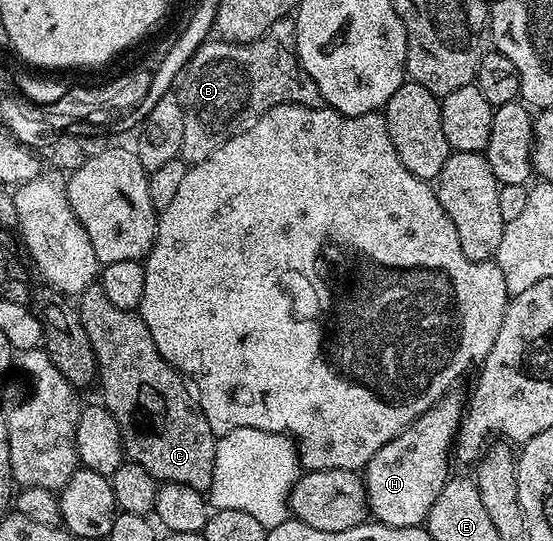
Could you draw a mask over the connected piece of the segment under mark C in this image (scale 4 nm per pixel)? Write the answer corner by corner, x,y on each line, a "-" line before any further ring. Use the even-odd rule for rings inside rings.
99,284
87,286
84,291
78,295
78,309
80,312
80,323
82,328
86,328
86,336
90,336
90,348
94,348
94,356
96,357
96,369
98,371
98,386
104,389
104,398
102,404
114,416
114,420
118,420
118,428
122,431
122,440
124,441
124,453
127,461
136,462
142,468
146,468
150,472
150,476
156,479
157,483
177,482
178,484
186,484
190,488
201,492
211,491
212,477
214,476
214,456
216,455
216,444
218,435
212,431
210,424
206,420
206,416
202,412
197,395
190,389
189,383
183,374
171,366
158,352
158,348
154,344
154,336
150,336
150,328
146,328
146,324
140,319
139,313
135,310
123,310
122,308
114,308
114,304
110,304
110,299
106,296
106,292
102,292

